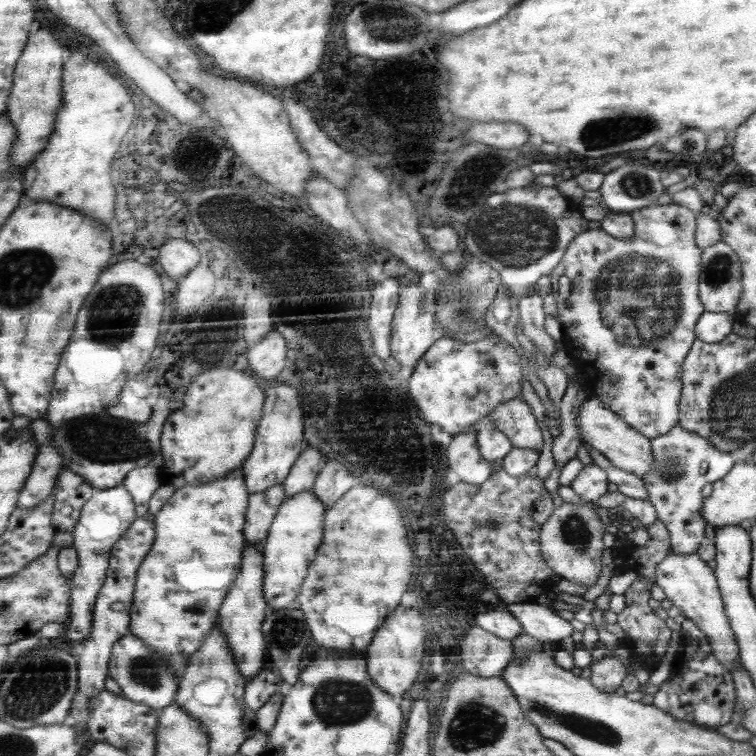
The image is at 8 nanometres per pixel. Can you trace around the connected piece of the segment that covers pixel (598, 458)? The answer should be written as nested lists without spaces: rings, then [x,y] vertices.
[[[594,454],[593,462],[600,465],[607,472],[608,480],[617,484],[618,491],[624,496],[648,499],[648,492],[646,492],[644,482],[640,476],[626,469],[622,470],[622,467],[617,467],[614,463],[598,454]]]

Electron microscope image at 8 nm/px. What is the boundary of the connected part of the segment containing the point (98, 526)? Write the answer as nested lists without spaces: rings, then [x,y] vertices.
[[[123,484],[109,489],[99,489],[86,504],[80,522],[75,530],[76,550],[80,554],[80,568],[72,578],[72,608],[71,618],[68,621],[69,632],[67,637],[73,644],[85,643],[93,632],[95,625],[95,610],[98,597],[110,575],[109,558],[112,546],[122,536],[132,522],[137,519],[134,499]]]

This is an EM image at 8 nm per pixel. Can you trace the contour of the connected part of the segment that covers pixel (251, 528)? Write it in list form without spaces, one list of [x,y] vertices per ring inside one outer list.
[[[276,483],[264,491],[250,494],[243,534],[245,544],[262,547],[270,534],[272,521],[287,500],[284,484]]]

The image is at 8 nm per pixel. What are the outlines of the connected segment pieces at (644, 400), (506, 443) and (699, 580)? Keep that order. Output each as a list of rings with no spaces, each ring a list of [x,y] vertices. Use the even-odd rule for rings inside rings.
[[[676,203],[656,204],[651,207],[633,210],[630,216],[635,225],[635,234],[630,240],[620,240],[619,237],[614,237],[598,229],[589,229],[588,232],[578,234],[568,245],[566,256],[560,259],[560,264],[550,273],[551,294],[554,296],[558,307],[558,316],[563,334],[561,339],[563,347],[570,354],[575,367],[578,368],[586,383],[590,378],[589,376],[596,378],[591,383],[594,388],[594,396],[598,397],[606,407],[618,413],[632,428],[639,429],[644,436],[653,439],[668,433],[672,430],[672,427],[679,424],[682,365],[686,355],[690,354],[691,347],[694,346],[694,342],[698,338],[695,333],[696,323],[699,322],[700,316],[706,311],[706,306],[702,304],[702,298],[699,297],[700,259],[702,259],[703,252],[700,246],[696,246],[696,238],[694,238],[694,224],[697,224],[694,211],[684,205]],[[600,316],[612,320],[610,330],[614,330],[614,333],[606,330]]]
[[[487,417],[478,422],[477,440],[479,451],[487,460],[500,463],[506,454],[513,449],[512,443],[506,434],[496,430],[496,427]]]
[[[670,550],[664,560],[656,566],[656,583],[665,592],[666,598],[674,606],[678,606],[685,618],[694,623],[696,629],[707,637],[717,661],[731,671],[733,663],[738,664],[738,646],[724,608],[715,571],[708,566],[707,561],[698,556],[697,552],[674,553]]]

